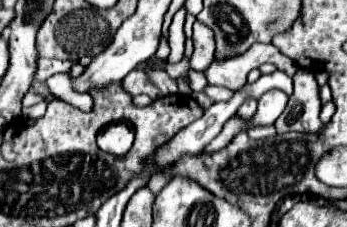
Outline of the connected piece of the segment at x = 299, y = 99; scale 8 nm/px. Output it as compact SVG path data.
M297 69L293 75L295 93L289 97L285 111L275 121L277 133L319 133L323 123L319 119L321 113L321 99L319 99L319 85L309 69Z

